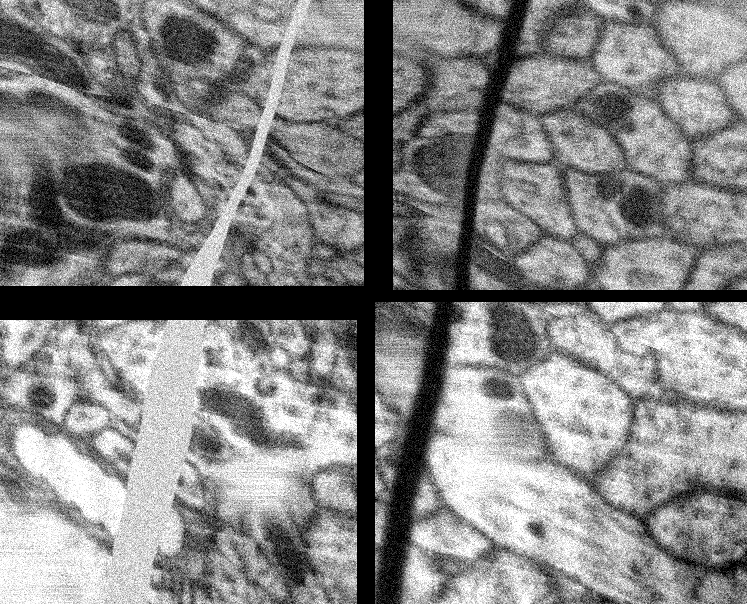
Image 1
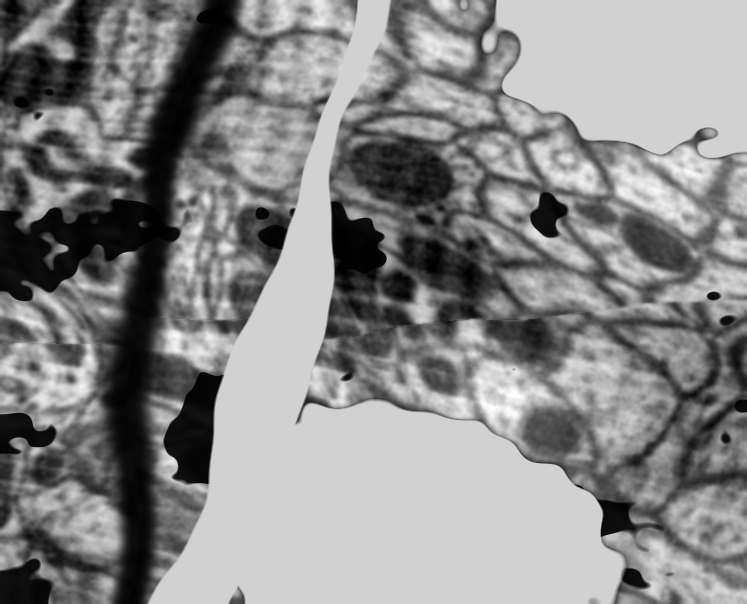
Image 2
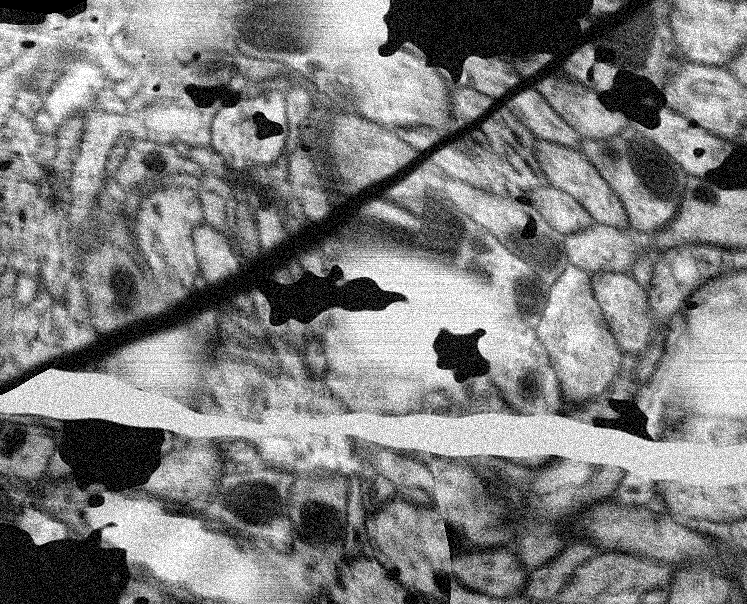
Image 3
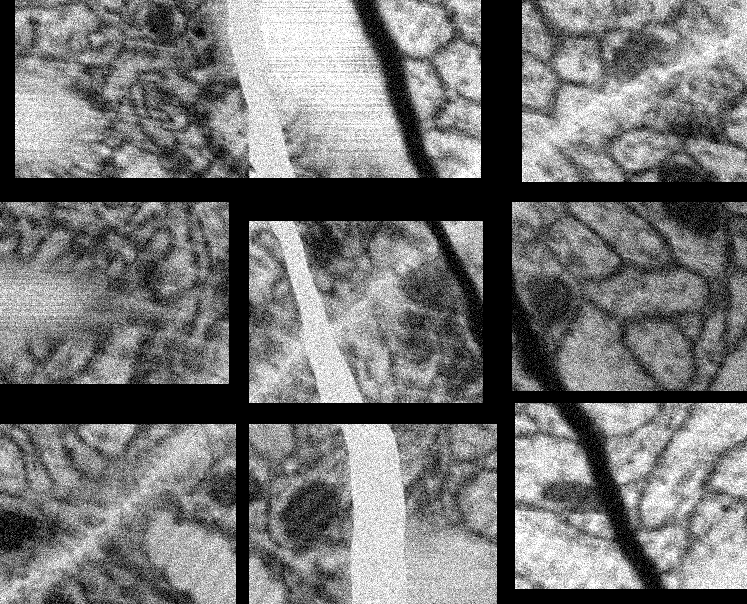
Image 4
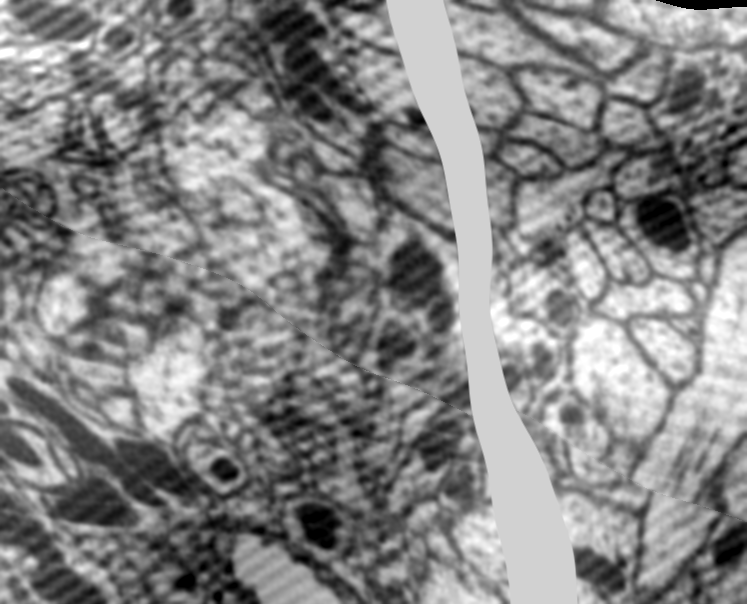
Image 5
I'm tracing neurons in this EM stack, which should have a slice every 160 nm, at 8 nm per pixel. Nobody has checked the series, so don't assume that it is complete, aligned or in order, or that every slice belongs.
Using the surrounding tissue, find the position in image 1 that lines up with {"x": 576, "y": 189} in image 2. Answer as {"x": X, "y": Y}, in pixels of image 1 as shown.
{"x": 603, "y": 166}

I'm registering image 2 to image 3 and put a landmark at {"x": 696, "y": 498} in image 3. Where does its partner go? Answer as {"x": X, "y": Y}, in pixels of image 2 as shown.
{"x": 721, "y": 532}

